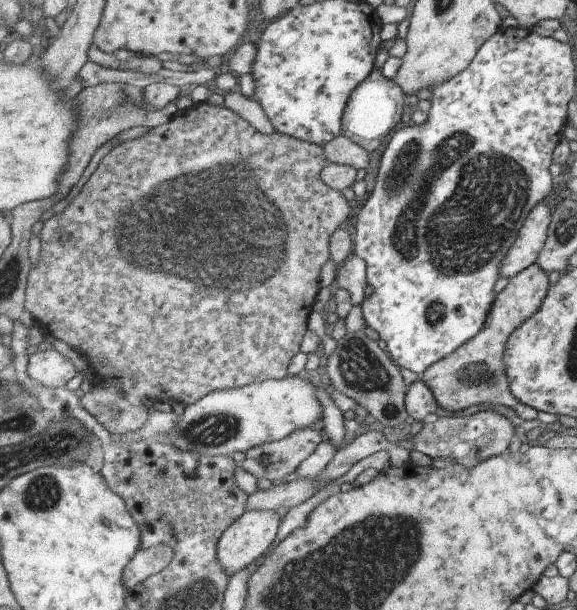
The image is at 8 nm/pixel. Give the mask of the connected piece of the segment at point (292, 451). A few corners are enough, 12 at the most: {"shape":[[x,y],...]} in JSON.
{"shape":[[320,427],[247,452],[242,465],[275,484],[323,441]]}

